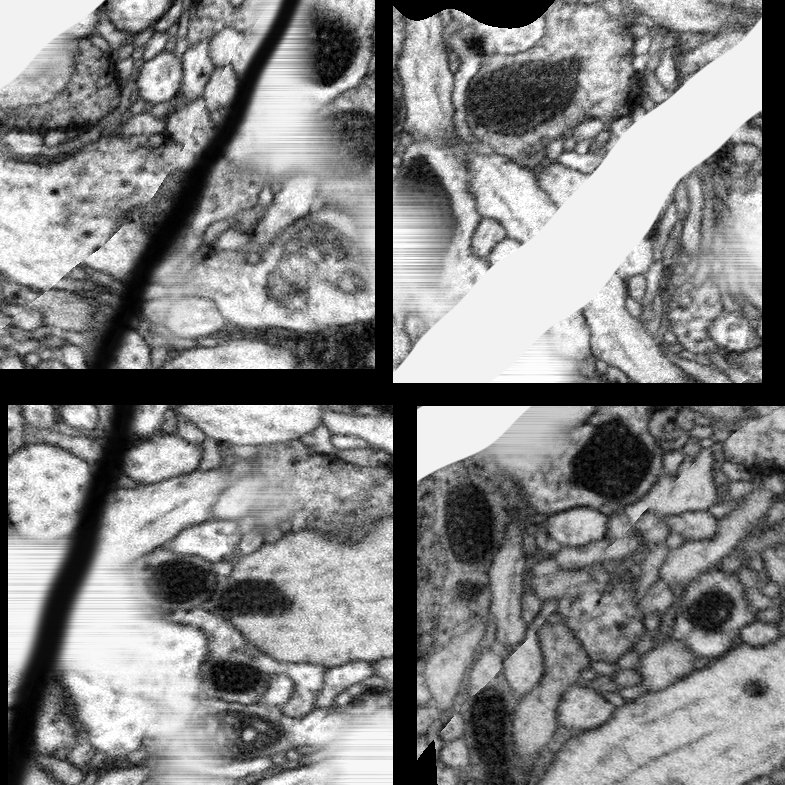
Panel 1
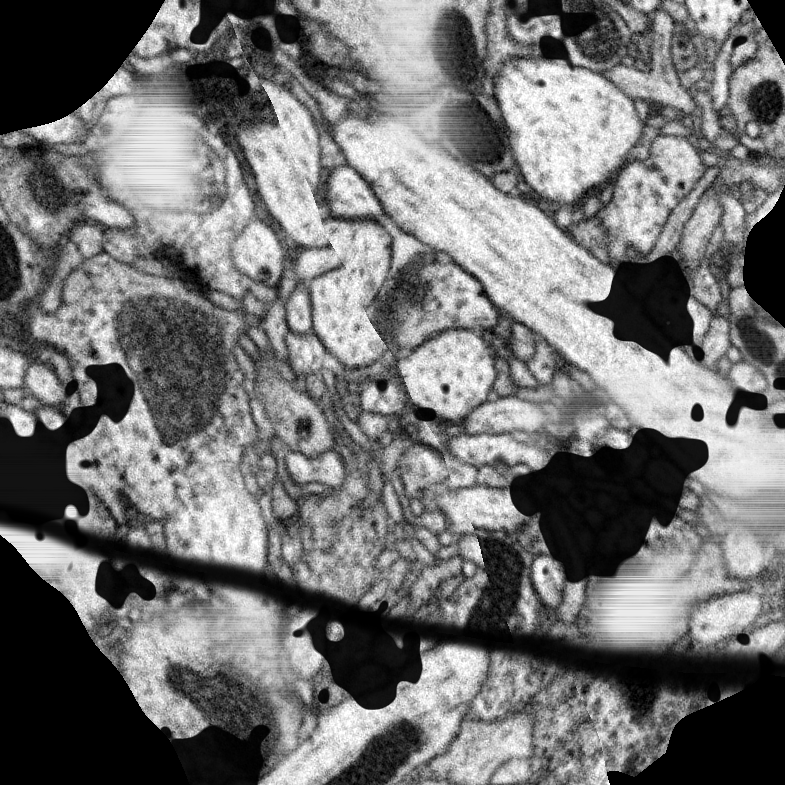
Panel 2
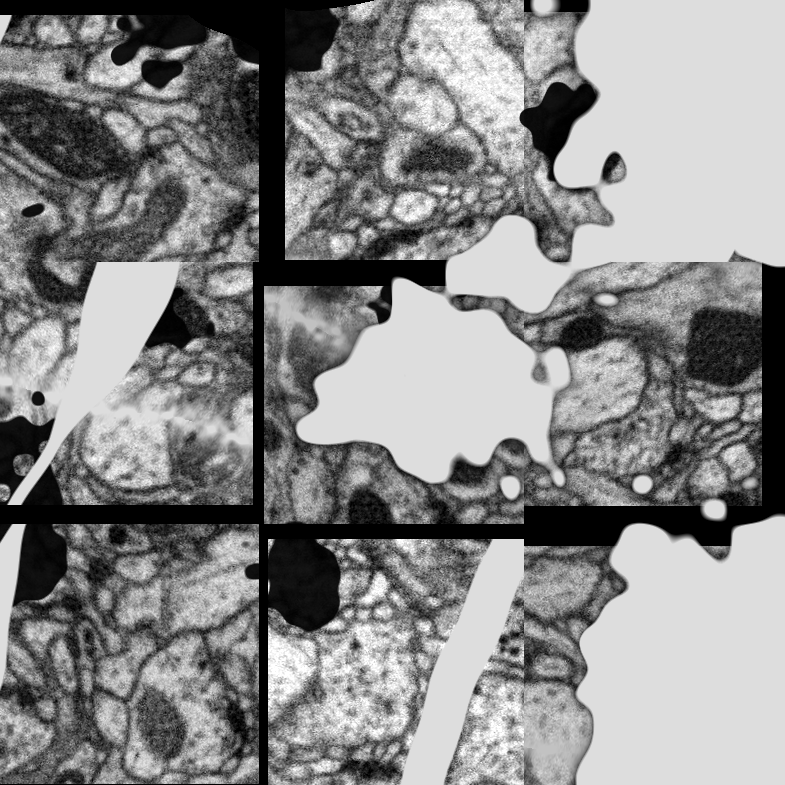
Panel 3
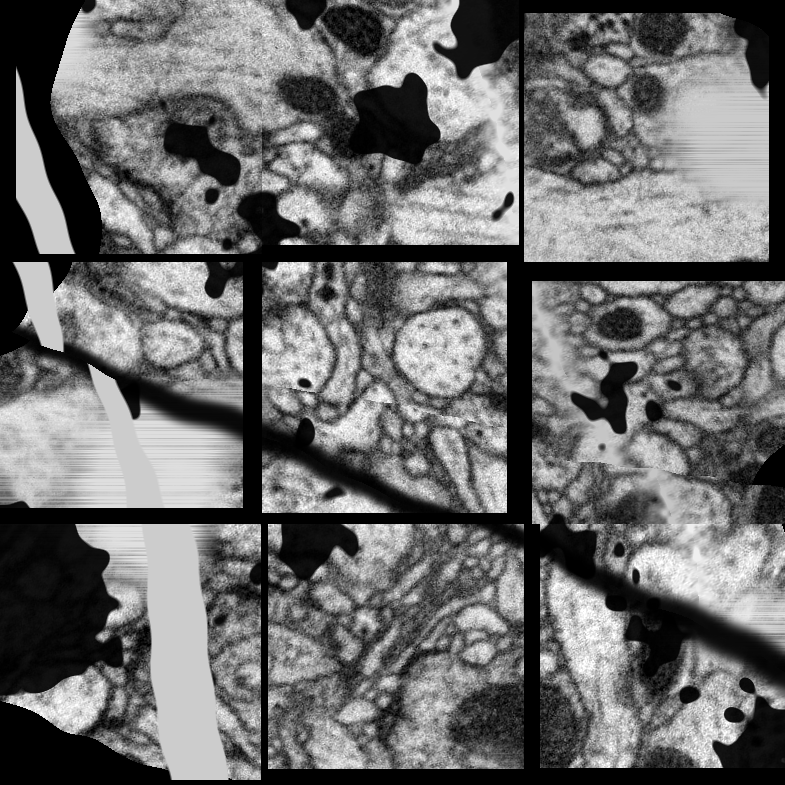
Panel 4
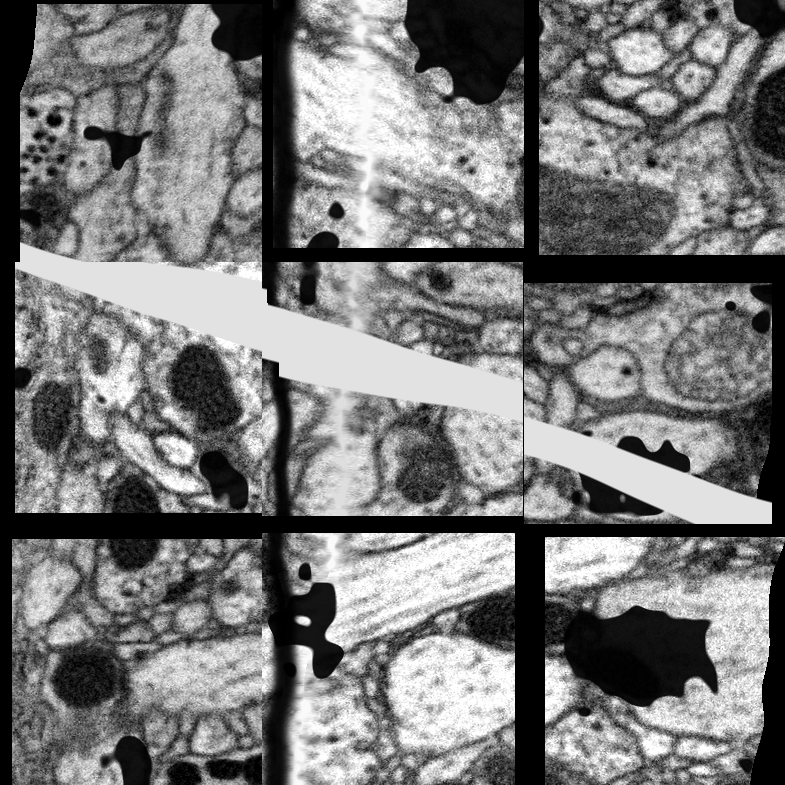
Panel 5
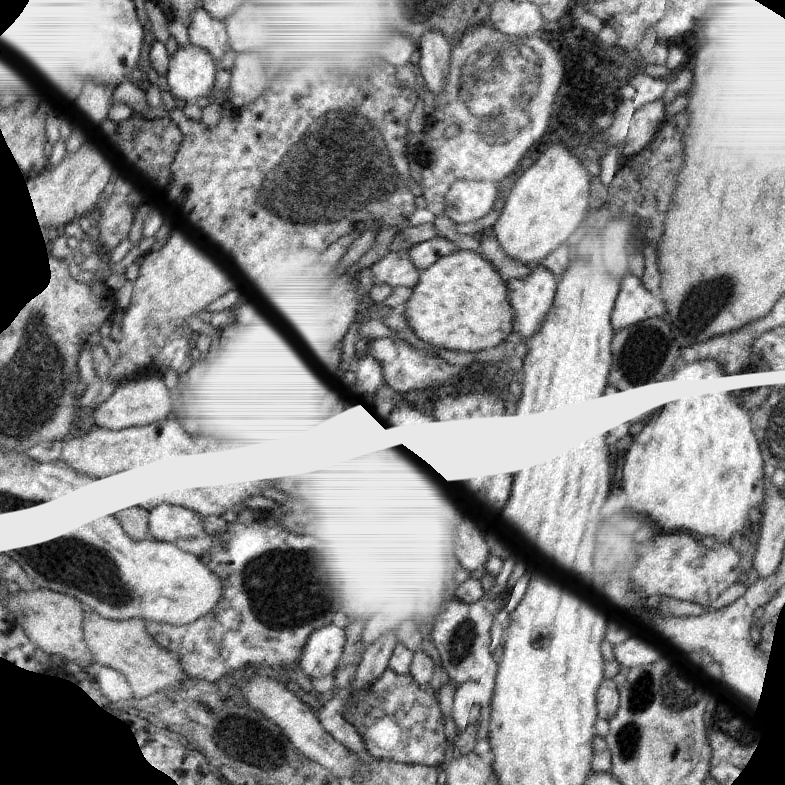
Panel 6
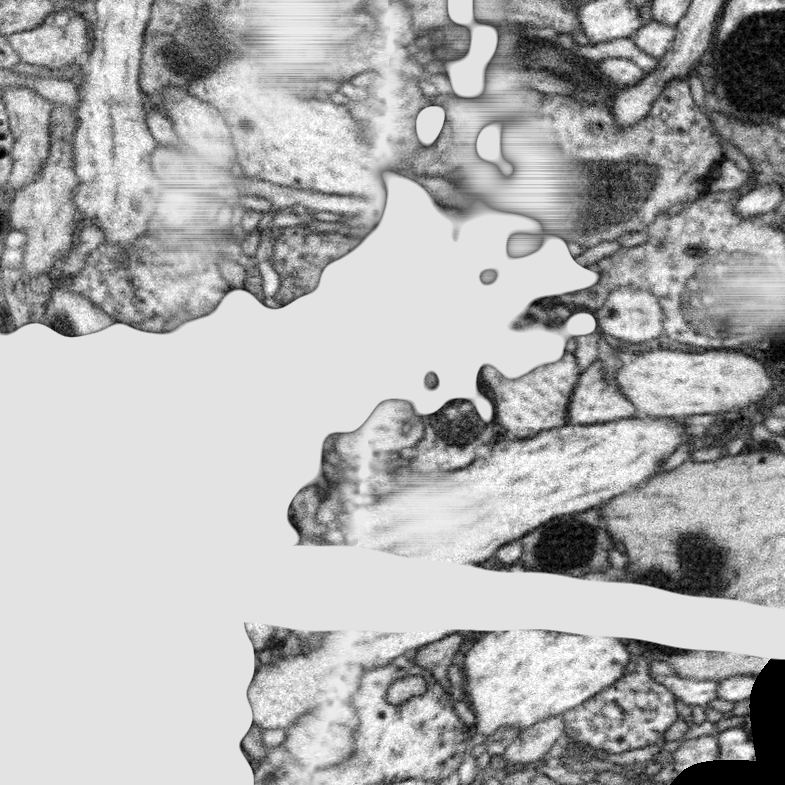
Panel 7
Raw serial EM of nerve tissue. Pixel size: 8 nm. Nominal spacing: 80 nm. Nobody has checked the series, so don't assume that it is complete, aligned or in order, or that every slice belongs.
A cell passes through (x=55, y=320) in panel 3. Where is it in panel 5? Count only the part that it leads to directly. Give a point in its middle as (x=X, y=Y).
(x=303, y=411)

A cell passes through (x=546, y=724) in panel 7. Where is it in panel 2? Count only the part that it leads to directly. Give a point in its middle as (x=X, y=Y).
(x=662, y=84)

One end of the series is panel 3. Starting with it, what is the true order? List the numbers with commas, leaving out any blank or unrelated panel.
3, 7, 5, 2, 6, 1, 4

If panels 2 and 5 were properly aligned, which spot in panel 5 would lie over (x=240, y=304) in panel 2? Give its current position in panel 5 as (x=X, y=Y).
(x=567, y=334)

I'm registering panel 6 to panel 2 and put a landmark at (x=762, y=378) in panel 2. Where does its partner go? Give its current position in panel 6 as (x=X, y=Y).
(x=612, y=712)

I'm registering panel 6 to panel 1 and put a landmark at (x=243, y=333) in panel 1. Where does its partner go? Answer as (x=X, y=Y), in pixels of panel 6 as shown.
(x=509, y=182)

